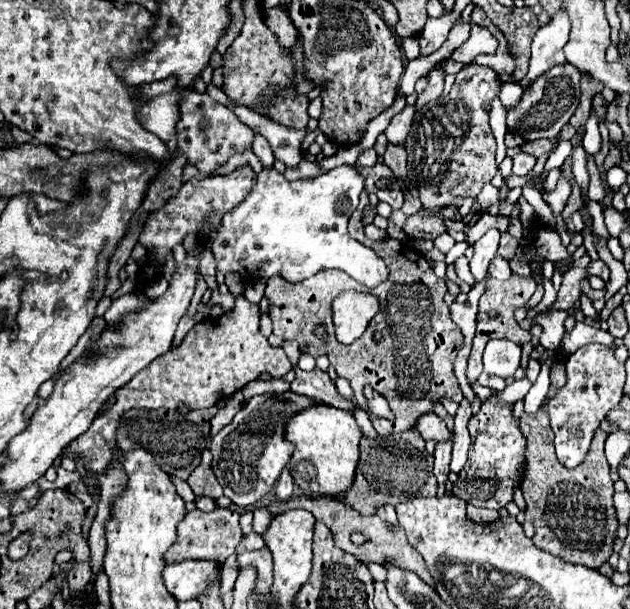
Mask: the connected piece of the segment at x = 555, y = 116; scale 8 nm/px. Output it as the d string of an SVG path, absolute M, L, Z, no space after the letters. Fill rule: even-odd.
M562 63L552 67L548 73L540 75L536 83L532 83L530 91L522 95L522 101L516 109L508 111L508 131L522 135L526 141L556 137L560 129L570 121L578 103L580 103L580 69L572 63Z

